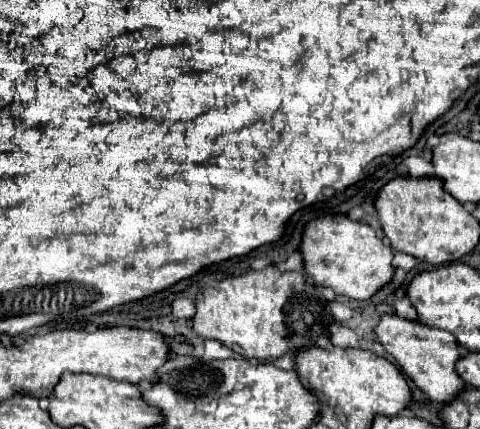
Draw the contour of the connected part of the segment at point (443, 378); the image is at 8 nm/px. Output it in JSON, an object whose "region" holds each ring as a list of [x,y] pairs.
{"region":[[[396,314],[382,316],[376,326],[376,338],[384,346],[384,350],[398,362],[402,372],[414,380],[414,384],[430,396],[430,400],[440,404],[450,404],[464,388],[464,380],[456,372],[456,362],[460,360],[458,342],[450,332],[428,328],[420,322],[410,322]]]}

